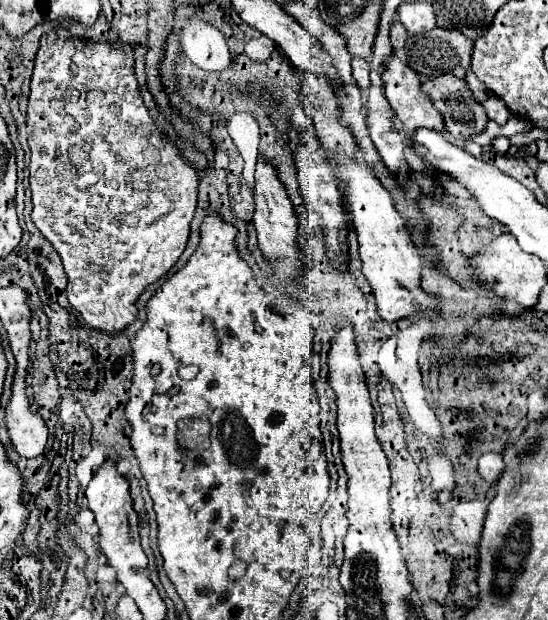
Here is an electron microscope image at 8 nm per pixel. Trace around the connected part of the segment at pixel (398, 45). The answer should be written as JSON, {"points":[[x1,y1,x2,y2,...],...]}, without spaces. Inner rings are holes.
{"points":[[393,22,391,24,391,46,393,46,393,50,401,50,405,40,407,40,407,30,399,22]]}

